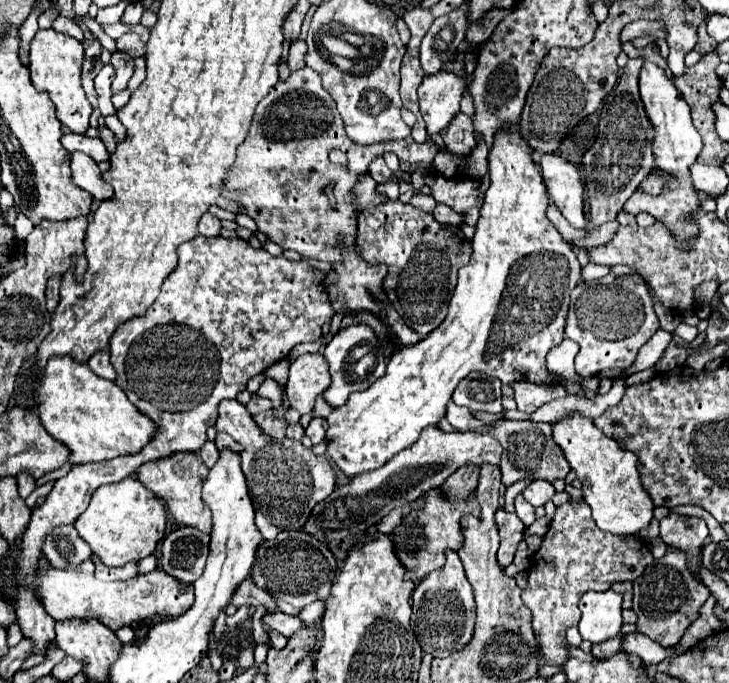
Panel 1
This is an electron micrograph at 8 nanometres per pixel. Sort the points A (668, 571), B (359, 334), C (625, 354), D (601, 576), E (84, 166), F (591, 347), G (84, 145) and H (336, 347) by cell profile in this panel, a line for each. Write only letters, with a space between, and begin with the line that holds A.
A
B H
C F
D
E
G

